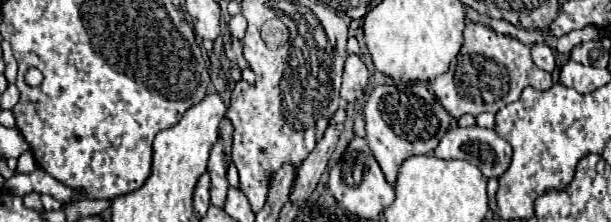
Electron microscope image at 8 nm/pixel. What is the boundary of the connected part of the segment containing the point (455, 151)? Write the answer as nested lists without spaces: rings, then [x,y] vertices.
[[[471,126],[449,130],[435,148],[435,156],[471,162],[485,178],[499,178],[511,164],[513,148],[493,128]]]

